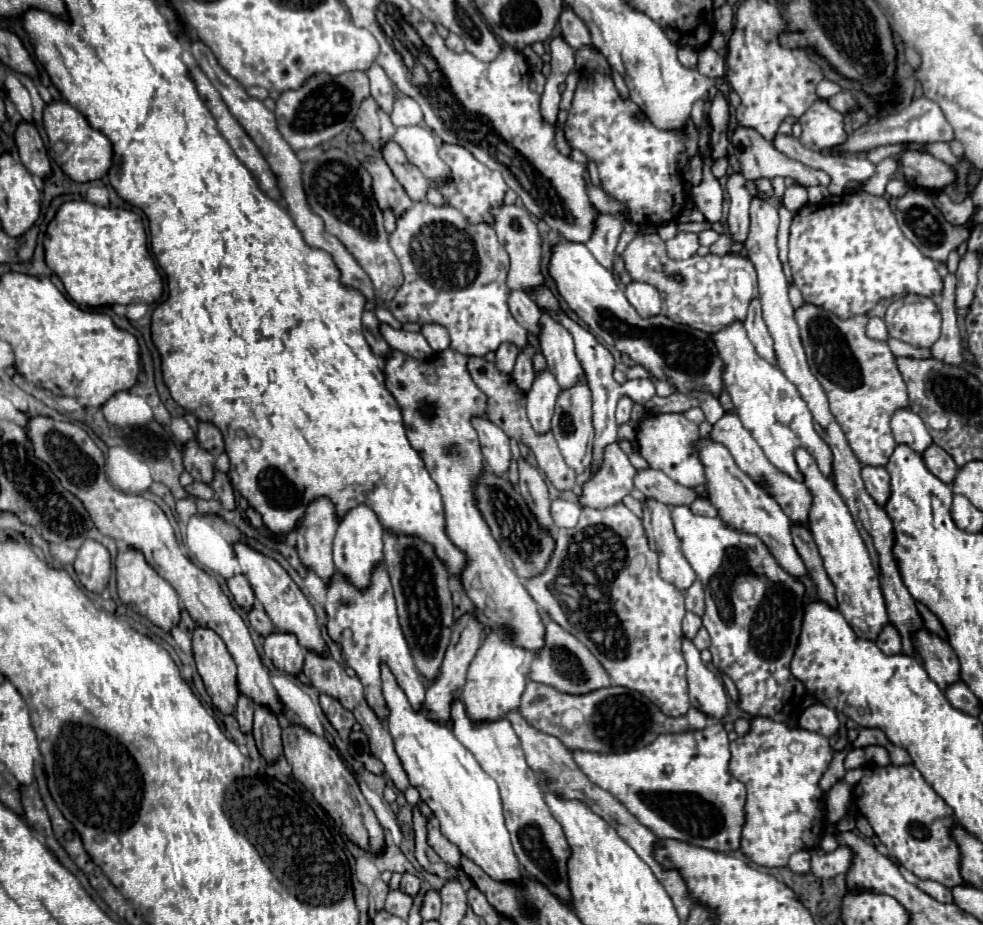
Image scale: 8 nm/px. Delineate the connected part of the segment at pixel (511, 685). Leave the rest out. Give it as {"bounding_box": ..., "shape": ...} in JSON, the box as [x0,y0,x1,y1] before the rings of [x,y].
{"bounding_box":[462,632,526,722],"shape":[[[490,632],[484,638],[468,668],[468,680],[462,690],[462,702],[472,722],[494,722],[518,708],[520,696],[526,688],[526,676],[520,672],[524,656],[526,652],[512,644],[510,634],[506,632]]]}

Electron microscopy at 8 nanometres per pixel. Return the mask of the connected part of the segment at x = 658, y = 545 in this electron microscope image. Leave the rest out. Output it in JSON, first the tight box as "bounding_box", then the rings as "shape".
{"bounding_box":[642,498,696,592],"shape":[[[648,498],[644,504],[642,522],[648,542],[652,544],[652,550],[658,554],[660,578],[674,584],[680,592],[688,590],[696,580],[696,572],[692,570],[692,566],[680,550],[680,540],[674,532],[670,508]]]}

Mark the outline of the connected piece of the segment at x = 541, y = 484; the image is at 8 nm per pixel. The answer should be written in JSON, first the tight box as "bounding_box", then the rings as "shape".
{"bounding_box":[518,458,556,532],"shape":[[[524,458],[518,460],[518,468],[520,468],[520,482],[518,482],[518,490],[524,496],[528,508],[532,508],[532,512],[536,512],[536,518],[540,520],[540,526],[548,532],[554,532],[556,526],[552,524],[552,516],[550,516],[550,498],[548,498],[548,486],[542,478],[542,474],[528,466],[524,462]]]}

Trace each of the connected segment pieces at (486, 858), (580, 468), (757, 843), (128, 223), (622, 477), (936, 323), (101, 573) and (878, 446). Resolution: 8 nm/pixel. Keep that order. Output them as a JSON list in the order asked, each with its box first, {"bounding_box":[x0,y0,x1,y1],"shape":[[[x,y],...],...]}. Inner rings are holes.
[{"bounding_box":[382,666,524,884],"shape":[[[382,666],[382,692],[390,708],[386,724],[392,734],[396,754],[402,760],[410,784],[418,788],[420,798],[440,820],[442,834],[492,880],[522,884],[524,876],[504,824],[498,784],[480,768],[472,752],[468,752],[468,748],[464,748],[464,744],[460,744],[446,726],[428,720],[424,710],[414,712],[410,708],[408,698],[396,684],[388,666]]]},{"bounding_box":[552,380,592,474],"shape":[[[580,380],[580,384],[560,392],[556,402],[556,412],[552,418],[552,434],[558,442],[558,448],[566,464],[576,474],[582,474],[592,462],[592,398],[590,398],[586,380]]]},{"bounding_box":[728,716,832,868],"shape":[[[754,716],[750,720],[750,732],[738,736],[730,742],[730,764],[728,770],[734,778],[746,784],[748,800],[746,800],[746,824],[742,830],[742,846],[740,850],[758,866],[780,868],[788,864],[788,858],[798,850],[812,850],[820,844],[822,834],[826,832],[826,804],[824,792],[818,786],[822,774],[828,770],[832,762],[832,748],[828,738],[804,730],[790,728],[784,722],[774,722],[766,716]]]},{"bounding_box":[44,200,164,308],"shape":[[[86,200],[66,202],[60,206],[54,220],[50,222],[46,236],[48,236],[48,240],[44,240],[46,264],[50,270],[58,274],[68,296],[78,306],[96,308],[96,306],[136,304],[136,302],[152,304],[160,300],[164,292],[164,284],[162,284],[162,276],[156,270],[156,262],[148,252],[146,230],[142,224],[142,216],[138,212],[124,208],[96,206],[96,204],[88,204]]]},{"bounding_box":[580,442,638,508],"shape":[[[616,442],[610,444],[604,452],[604,468],[584,484],[580,504],[590,508],[608,508],[622,502],[622,498],[634,488],[636,472],[638,470],[630,464],[622,448]]]},{"bounding_box":[886,294,940,348],"shape":[[[906,294],[886,310],[888,334],[910,346],[930,348],[940,336],[940,310],[932,298]]]},{"bounding_box":[74,540,110,594],"shape":[[[86,540],[74,560],[78,580],[86,590],[100,594],[110,576],[110,552],[96,540]]]},{"bounding_box":[796,304,908,466],"shape":[[[804,304],[802,308],[796,310],[796,322],[800,328],[800,336],[802,336],[802,344],[806,350],[810,370],[818,378],[822,388],[826,390],[828,402],[830,402],[830,412],[834,414],[836,422],[844,430],[846,440],[848,440],[850,448],[854,450],[856,458],[860,460],[862,466],[886,466],[896,448],[892,430],[890,430],[890,418],[896,410],[908,406],[906,384],[902,380],[902,374],[896,366],[896,358],[890,352],[888,344],[866,338],[864,328],[866,328],[868,316],[852,316],[848,320],[842,320],[842,318],[834,316],[832,312],[816,308],[814,304]]]}]

